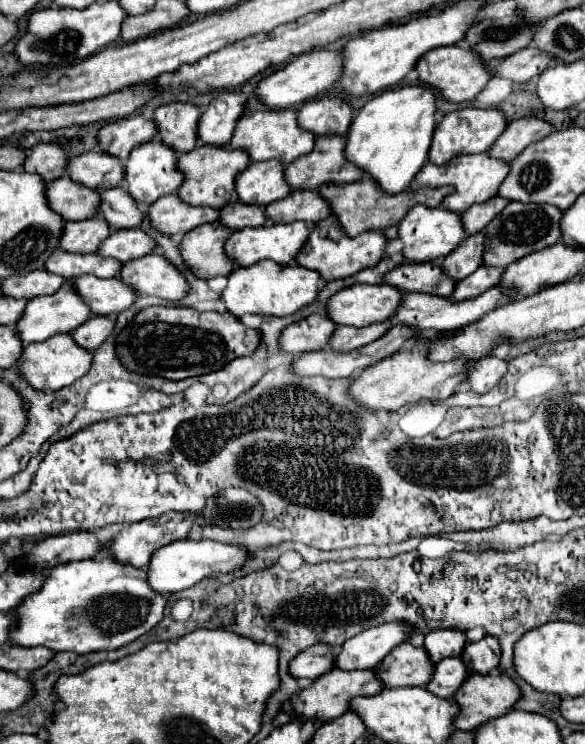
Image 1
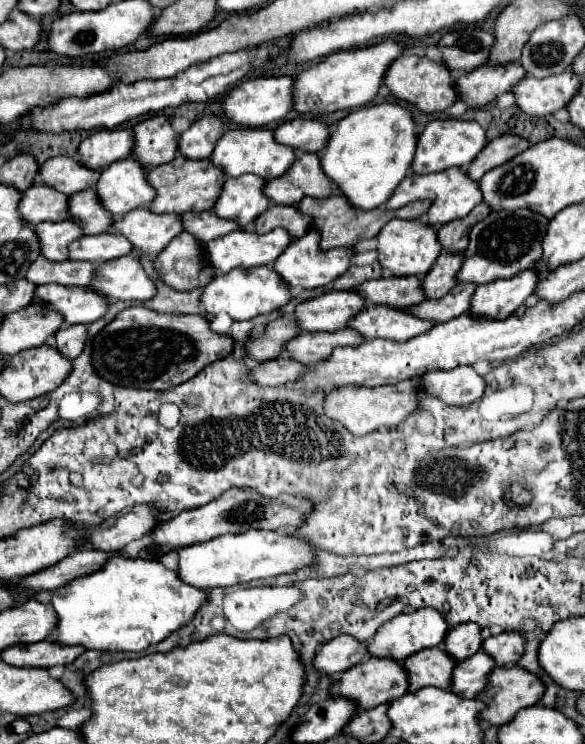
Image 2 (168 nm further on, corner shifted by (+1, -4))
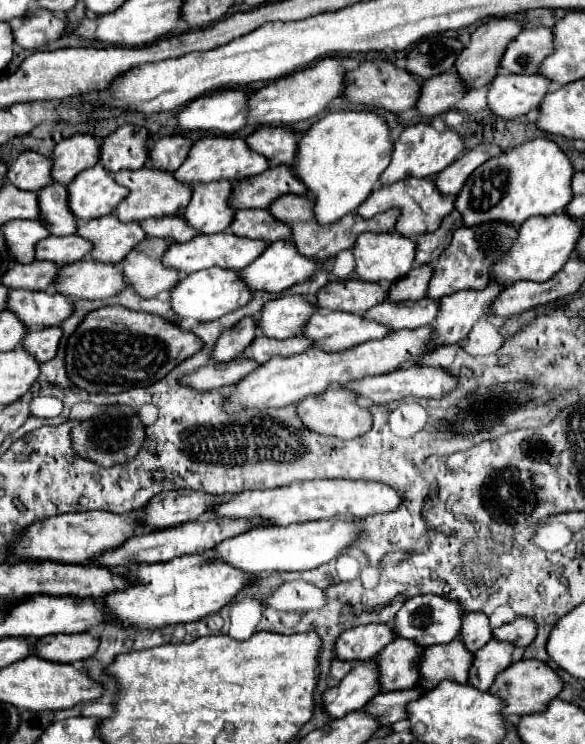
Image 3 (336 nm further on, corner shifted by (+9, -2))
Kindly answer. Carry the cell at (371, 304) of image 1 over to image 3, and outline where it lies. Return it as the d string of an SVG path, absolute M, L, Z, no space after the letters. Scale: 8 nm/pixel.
M282 295L264 303L256 323L264 337L288 339L302 331L302 323L306 323L314 311L316 307L302 295Z

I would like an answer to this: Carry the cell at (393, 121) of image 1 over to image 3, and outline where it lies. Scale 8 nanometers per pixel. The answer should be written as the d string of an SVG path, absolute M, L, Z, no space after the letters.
M338 111L312 123L298 141L292 171L308 189L316 223L334 223L354 213L372 193L378 175L390 165L390 151L392 139L388 137L388 125L372 111Z

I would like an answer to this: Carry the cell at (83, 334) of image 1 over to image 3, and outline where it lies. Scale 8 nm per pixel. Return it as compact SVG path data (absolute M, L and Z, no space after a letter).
M46 327L42 331L40 329L30 329L24 335L24 339L22 339L22 347L38 363L44 363L44 361L54 359L60 337L62 337L62 329L60 327Z

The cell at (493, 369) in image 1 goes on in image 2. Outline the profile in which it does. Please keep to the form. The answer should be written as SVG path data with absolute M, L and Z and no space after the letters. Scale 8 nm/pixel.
M460 365L450 371L434 371L422 375L420 393L436 395L448 405L472 405L482 399L486 381L470 365Z

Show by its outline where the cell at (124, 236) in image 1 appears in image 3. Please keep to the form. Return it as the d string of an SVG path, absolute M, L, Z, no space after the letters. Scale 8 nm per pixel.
M50 235L48 239L36 243L36 259L52 261L56 265L66 265L88 257L90 249L92 249L90 241L78 235L68 235L68 237Z

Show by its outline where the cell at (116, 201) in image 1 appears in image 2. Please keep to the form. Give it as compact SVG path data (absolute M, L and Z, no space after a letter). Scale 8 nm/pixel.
M86 189L82 193L76 193L70 197L70 213L72 219L86 229L86 235L100 235L108 233L114 225L114 217L110 211L104 209L98 193L94 189Z

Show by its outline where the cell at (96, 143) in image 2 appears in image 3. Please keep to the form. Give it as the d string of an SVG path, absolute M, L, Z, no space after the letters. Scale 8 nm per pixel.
M92 135L62 139L52 153L52 179L68 185L80 171L98 163L98 141Z

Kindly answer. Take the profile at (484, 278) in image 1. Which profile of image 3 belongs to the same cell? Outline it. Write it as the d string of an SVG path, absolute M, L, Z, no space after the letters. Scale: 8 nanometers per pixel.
M418 299L418 301L402 301L402 303L390 303L382 301L368 309L362 317L376 321L390 331L400 329L418 329L424 325L432 325L432 319L436 315L438 303L432 299Z

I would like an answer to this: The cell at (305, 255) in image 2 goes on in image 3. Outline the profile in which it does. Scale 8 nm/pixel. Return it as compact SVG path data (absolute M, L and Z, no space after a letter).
M290 239L270 243L264 253L244 267L238 275L250 291L282 293L278 289L290 289L296 283L306 281L316 267L316 259L298 255Z

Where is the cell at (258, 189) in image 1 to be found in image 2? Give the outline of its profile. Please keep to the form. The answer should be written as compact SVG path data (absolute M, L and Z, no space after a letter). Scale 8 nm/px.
M246 175L246 177L230 177L224 183L224 189L214 205L214 213L226 219L238 221L238 225L248 227L254 219L264 213L270 205L270 199L264 195L266 179Z

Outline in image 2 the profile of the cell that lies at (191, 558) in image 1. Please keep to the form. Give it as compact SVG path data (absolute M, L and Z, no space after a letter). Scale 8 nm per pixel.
M250 531L234 537L216 537L190 549L178 549L178 577L196 589L232 587L252 579L266 579L280 573L290 573L310 565L314 547L292 537L286 531Z

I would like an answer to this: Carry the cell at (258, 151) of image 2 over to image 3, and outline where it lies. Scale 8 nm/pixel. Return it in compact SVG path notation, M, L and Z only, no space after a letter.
M202 137L202 139L194 141L186 161L180 165L180 169L174 173L174 177L184 185L194 185L194 183L212 183L212 181L220 181L220 179L238 181L238 179L246 179L250 175L258 175L266 169L268 169L266 159L254 155L254 151L250 151L246 147L244 139L238 139L238 137Z

